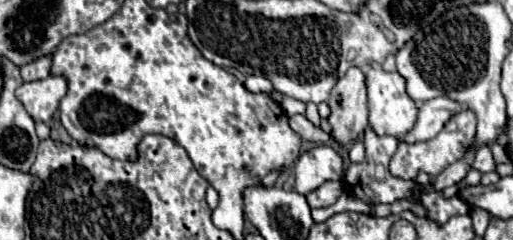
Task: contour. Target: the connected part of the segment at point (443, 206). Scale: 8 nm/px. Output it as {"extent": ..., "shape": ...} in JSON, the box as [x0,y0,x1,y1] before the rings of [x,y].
{"extent":[421,191,469,223],"shape":[[[439,191],[423,193],[421,195],[421,203],[429,209],[429,219],[433,219],[437,223],[445,223],[453,215],[469,213],[469,205],[465,201],[461,201],[459,197],[445,199]]]}

